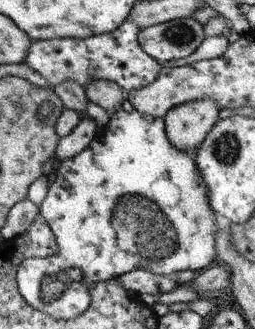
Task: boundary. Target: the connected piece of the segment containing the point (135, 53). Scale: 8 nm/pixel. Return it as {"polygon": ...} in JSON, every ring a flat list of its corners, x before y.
{"polygon":[[126,21,112,32,92,35,86,39,55,38,31,41,24,62,48,81,48,87,54,88,62,81,76,81,86,89,90,81,98,79,112,81,130,93,154,83,160,74,160,63,147,55,138,43,140,25]]}

